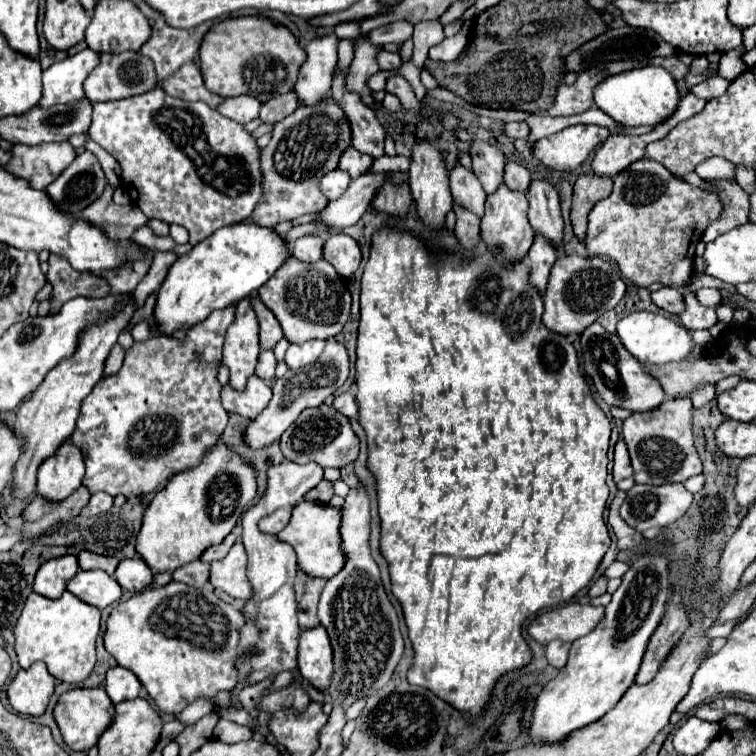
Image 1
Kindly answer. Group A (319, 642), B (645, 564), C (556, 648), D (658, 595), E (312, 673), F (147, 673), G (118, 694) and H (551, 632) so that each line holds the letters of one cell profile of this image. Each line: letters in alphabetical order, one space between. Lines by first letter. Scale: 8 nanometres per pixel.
A E
B D
C
F
G
H

